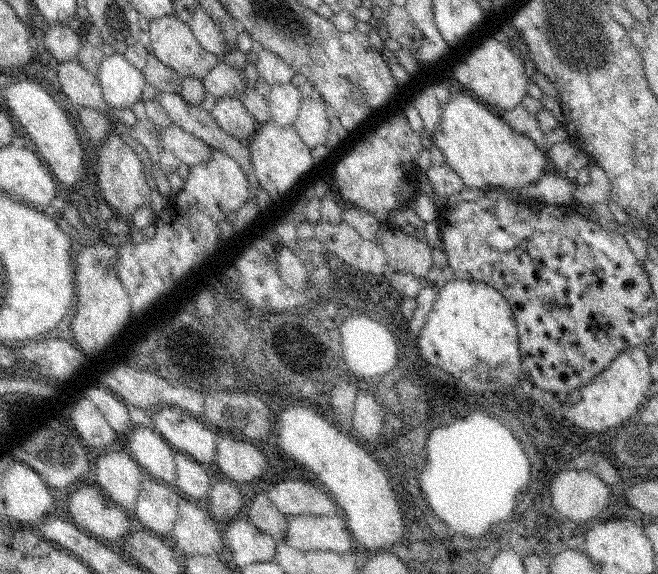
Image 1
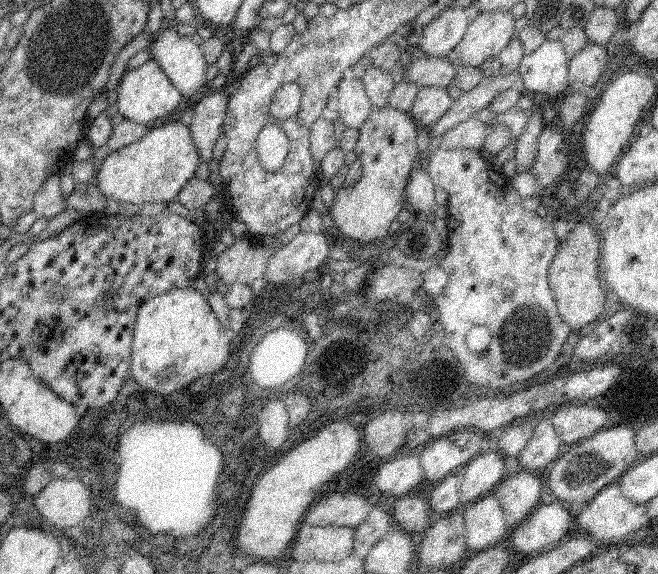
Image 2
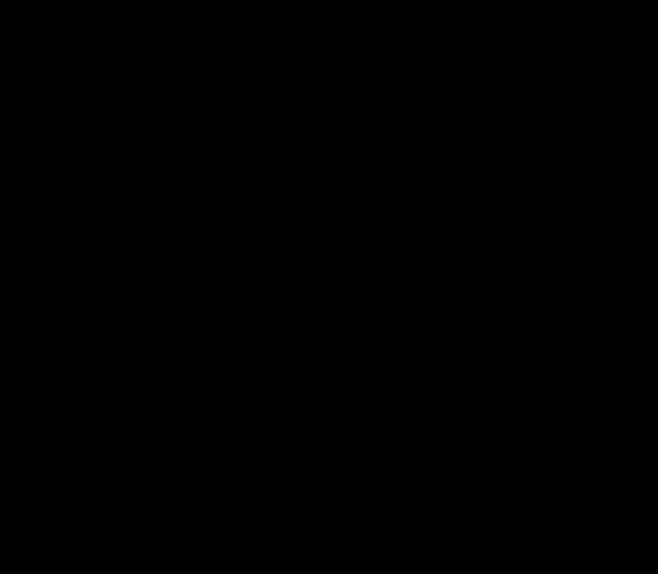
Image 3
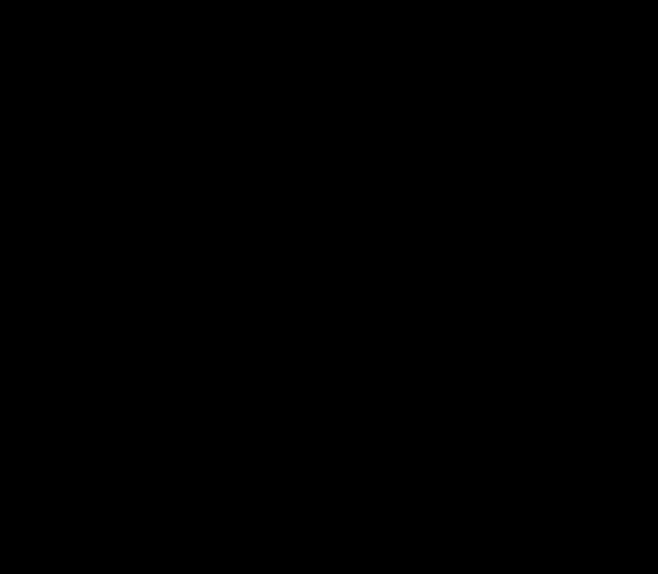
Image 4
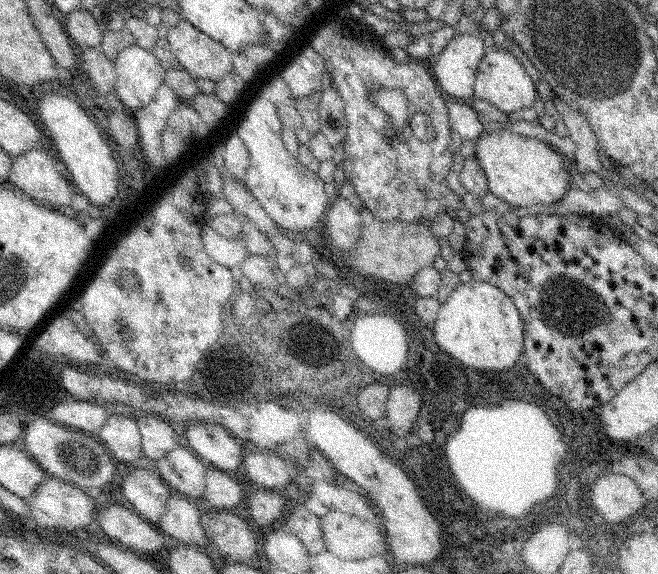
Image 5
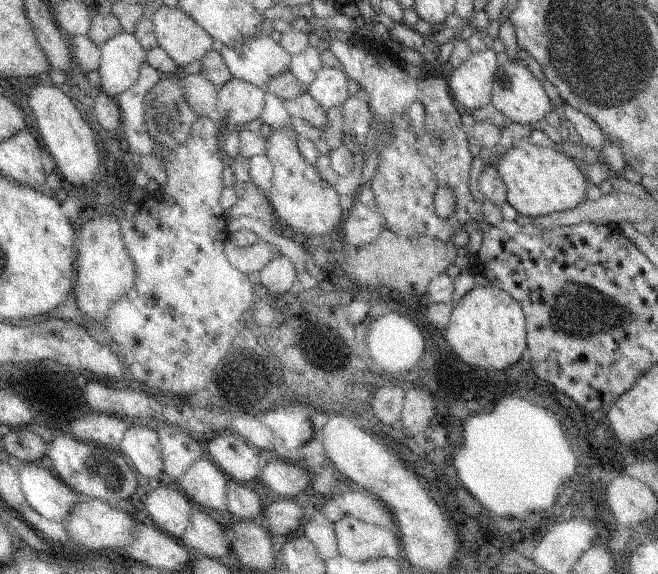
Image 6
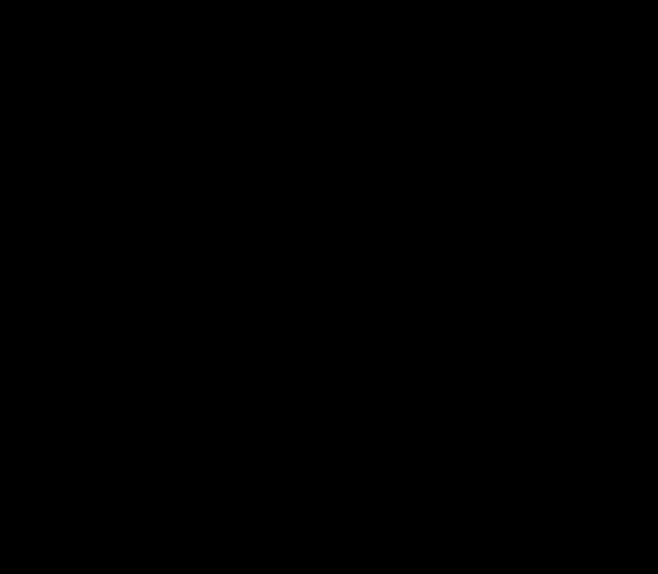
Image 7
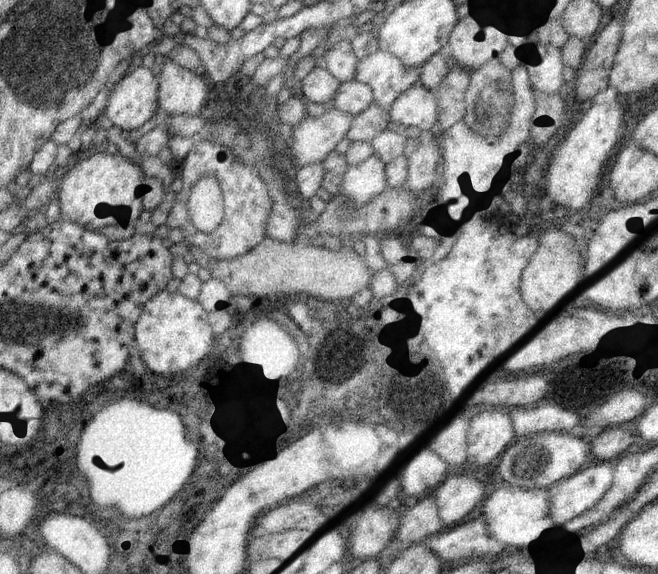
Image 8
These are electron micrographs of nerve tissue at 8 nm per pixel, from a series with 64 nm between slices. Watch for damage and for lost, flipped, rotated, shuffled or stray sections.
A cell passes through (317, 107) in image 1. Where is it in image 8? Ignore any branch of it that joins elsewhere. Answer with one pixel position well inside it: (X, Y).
(320, 88)

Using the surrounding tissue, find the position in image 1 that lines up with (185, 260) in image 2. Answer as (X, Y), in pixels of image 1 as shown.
(463, 249)

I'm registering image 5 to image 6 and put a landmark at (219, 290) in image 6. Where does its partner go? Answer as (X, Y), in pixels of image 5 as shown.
(204, 278)

